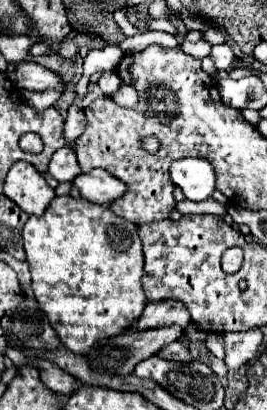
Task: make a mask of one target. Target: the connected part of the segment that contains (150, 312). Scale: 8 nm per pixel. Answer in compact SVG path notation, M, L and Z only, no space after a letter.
M148 303L144 307L144 313L126 331L128 333L146 331L162 325L180 325L182 329L186 329L190 325L190 319L188 319L188 313L180 307L180 303Z

